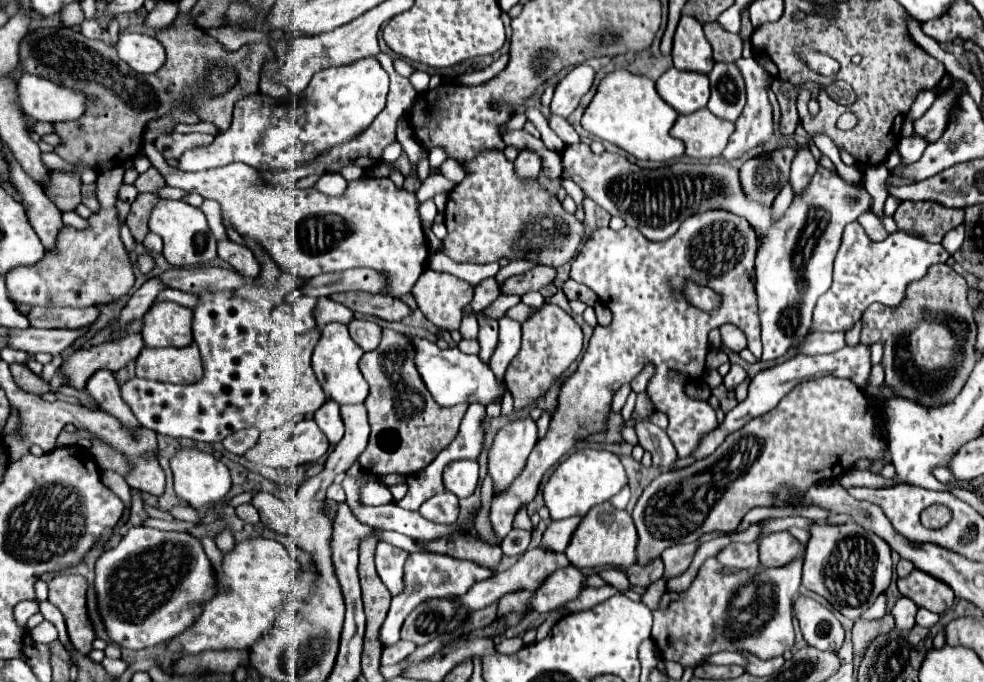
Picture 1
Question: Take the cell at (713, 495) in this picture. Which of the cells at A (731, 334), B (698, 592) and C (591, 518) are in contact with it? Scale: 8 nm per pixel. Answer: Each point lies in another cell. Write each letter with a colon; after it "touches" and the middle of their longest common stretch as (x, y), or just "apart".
A: apart
B: apart
C: touches (638, 537)

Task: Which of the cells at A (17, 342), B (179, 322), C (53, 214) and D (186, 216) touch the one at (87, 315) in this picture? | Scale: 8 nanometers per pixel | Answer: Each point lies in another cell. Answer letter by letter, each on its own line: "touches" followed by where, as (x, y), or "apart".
A: touches (57, 328)
B: apart
C: apart
D: apart

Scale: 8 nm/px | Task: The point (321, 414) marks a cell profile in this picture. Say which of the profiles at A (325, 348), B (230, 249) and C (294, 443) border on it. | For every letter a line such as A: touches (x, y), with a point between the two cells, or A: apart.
A: touches (334, 400)
B: apart
C: touches (321, 430)

